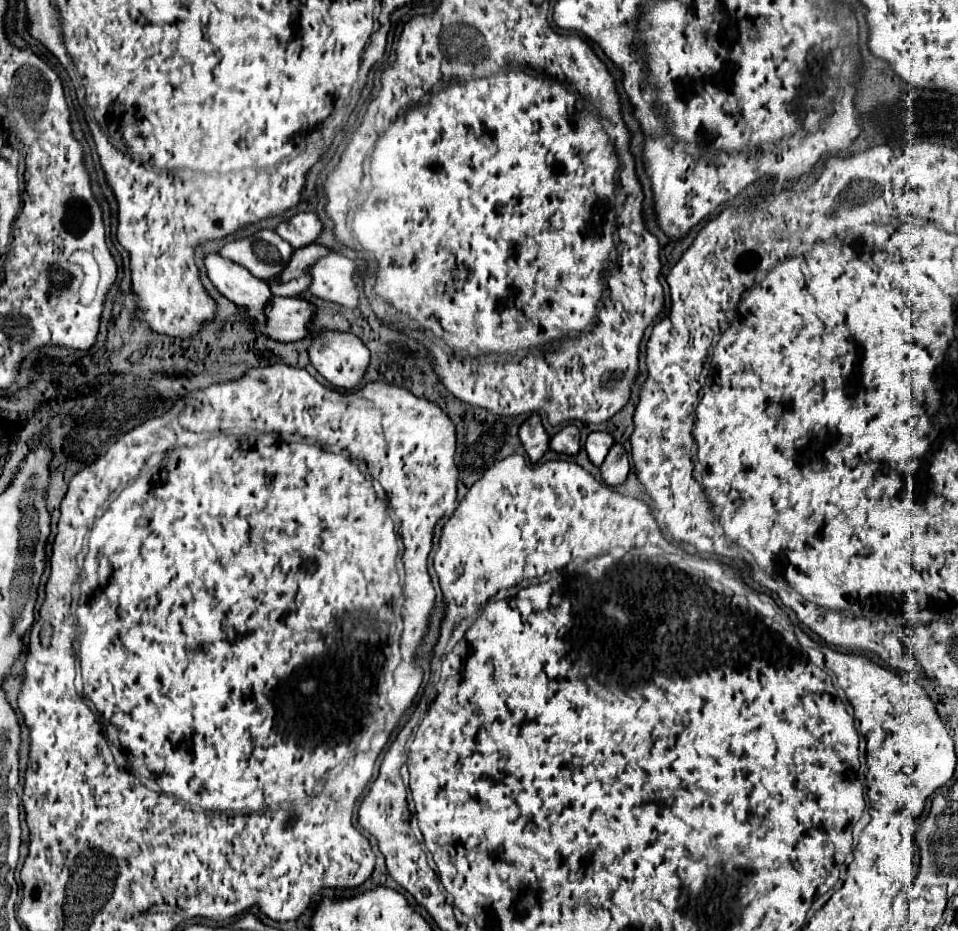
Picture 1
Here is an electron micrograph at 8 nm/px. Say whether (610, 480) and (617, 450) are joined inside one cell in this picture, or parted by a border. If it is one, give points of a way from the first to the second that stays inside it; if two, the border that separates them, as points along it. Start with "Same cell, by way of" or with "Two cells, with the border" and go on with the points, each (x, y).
Same cell, by way of (609, 465)

